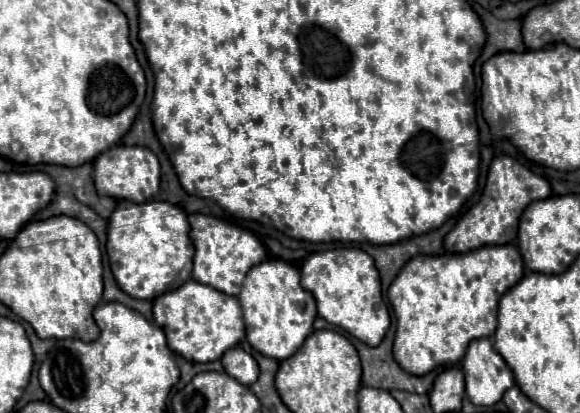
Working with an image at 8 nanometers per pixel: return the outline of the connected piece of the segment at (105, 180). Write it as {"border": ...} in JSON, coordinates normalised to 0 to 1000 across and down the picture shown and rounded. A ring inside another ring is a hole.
{"border":[[[202,351],[174,370],[164,385],[160,433],[164,433],[164,458],[171,472],[188,472],[198,482],[222,482],[229,492],[250,492],[274,462],[278,404],[274,404],[274,385],[257,361]]]}

